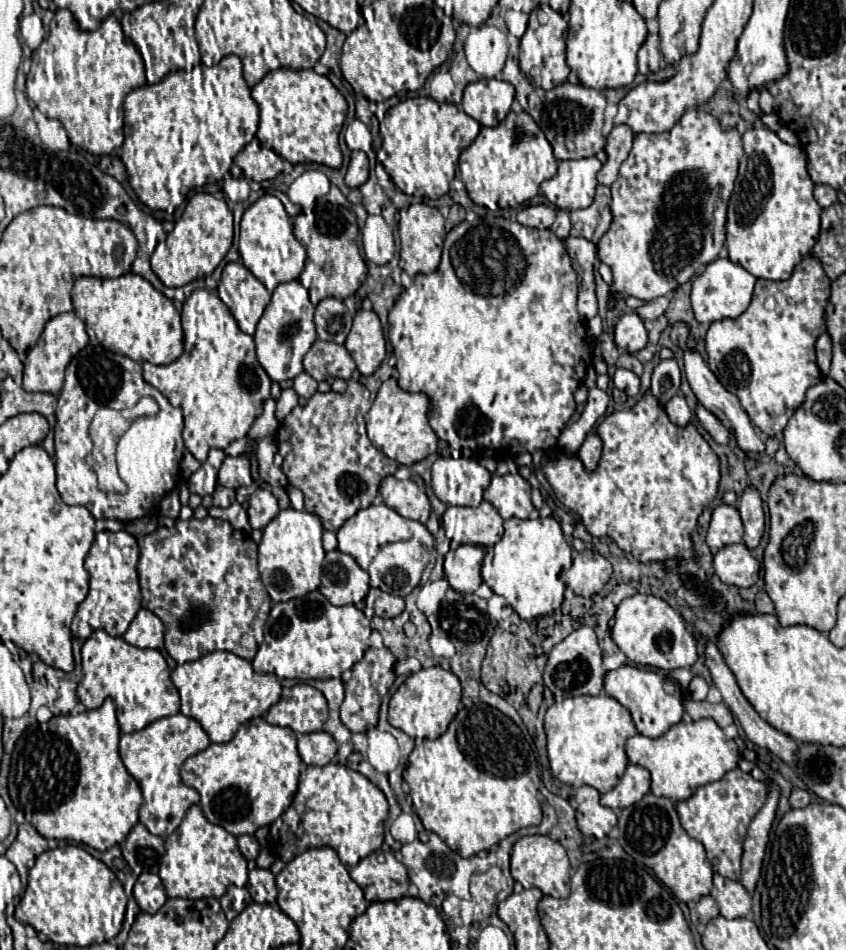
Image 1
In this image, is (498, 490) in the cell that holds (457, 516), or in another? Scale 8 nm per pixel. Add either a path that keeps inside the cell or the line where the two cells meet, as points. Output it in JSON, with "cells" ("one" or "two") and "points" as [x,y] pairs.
{"cells":"two","points":[[484,500],[489,501],[489,503],[492,503],[497,508],[497,511],[499,511],[499,515],[501,515],[501,517],[504,520]]}

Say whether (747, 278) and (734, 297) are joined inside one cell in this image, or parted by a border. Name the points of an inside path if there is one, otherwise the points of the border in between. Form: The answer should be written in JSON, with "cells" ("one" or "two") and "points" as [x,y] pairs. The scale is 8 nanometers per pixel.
{"cells":"one","points":[[735,288]]}

